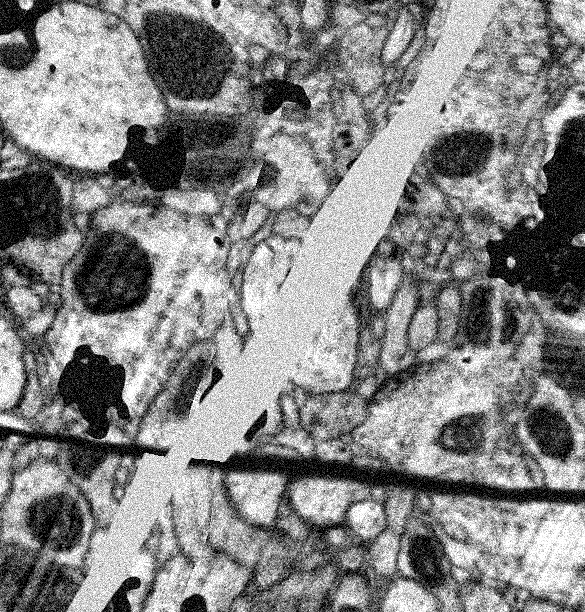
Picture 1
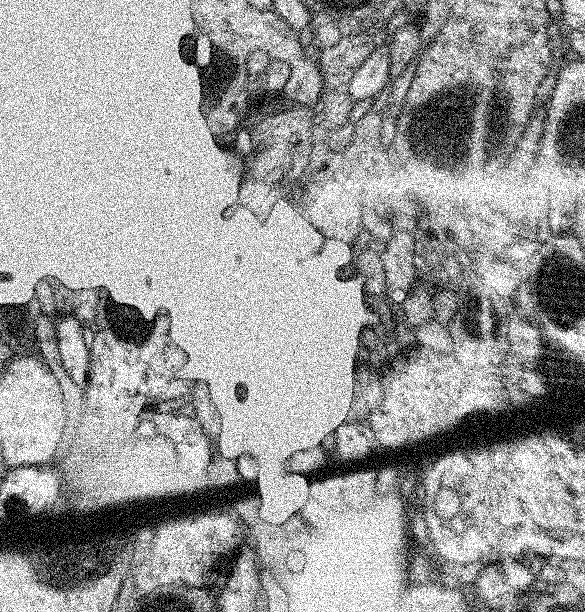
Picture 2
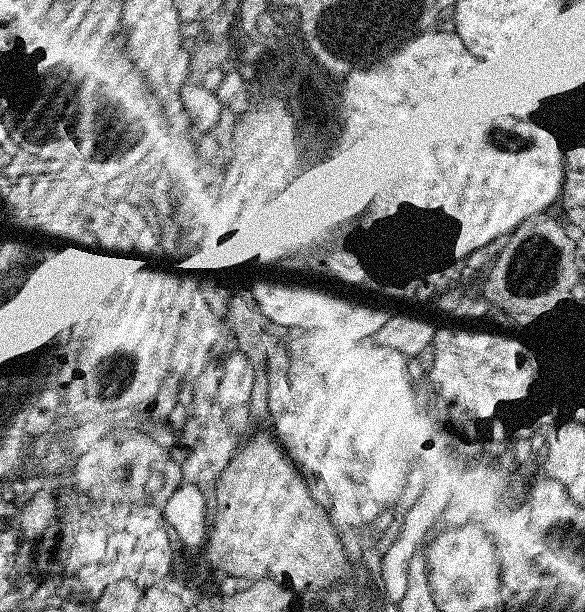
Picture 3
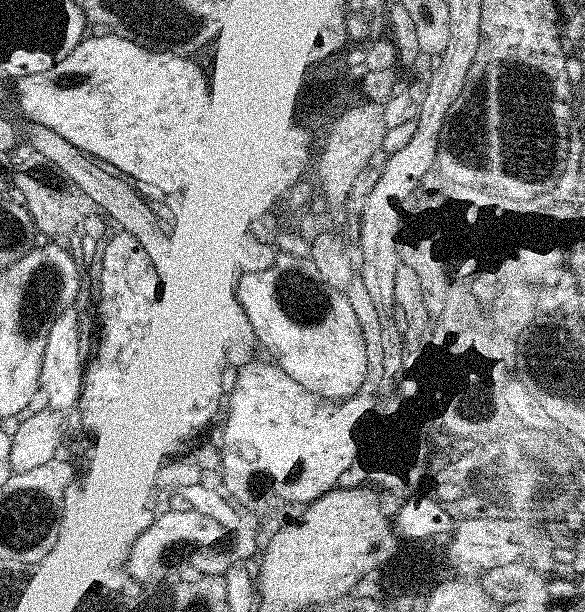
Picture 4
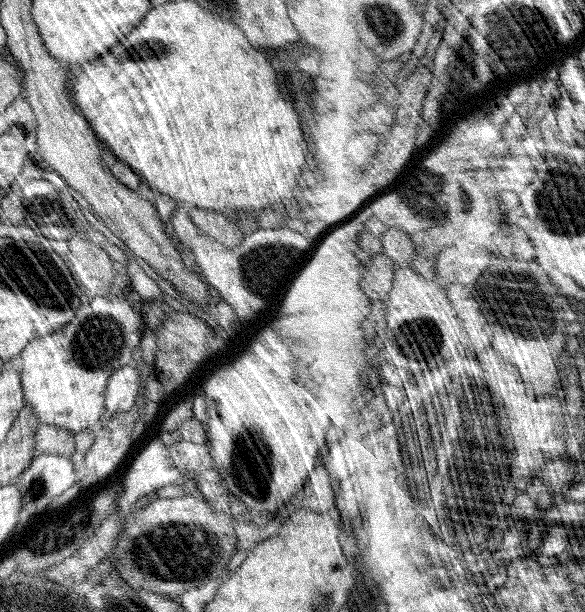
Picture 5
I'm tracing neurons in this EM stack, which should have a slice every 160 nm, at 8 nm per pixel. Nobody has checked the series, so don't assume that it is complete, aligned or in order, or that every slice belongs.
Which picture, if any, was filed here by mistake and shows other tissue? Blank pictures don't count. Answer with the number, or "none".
none

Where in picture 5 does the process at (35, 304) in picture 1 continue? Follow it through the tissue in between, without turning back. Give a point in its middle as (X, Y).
(124, 390)

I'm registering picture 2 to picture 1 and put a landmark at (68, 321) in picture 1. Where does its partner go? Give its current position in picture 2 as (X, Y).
(103, 354)

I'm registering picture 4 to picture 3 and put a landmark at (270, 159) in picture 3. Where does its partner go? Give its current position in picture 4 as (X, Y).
(326, 167)

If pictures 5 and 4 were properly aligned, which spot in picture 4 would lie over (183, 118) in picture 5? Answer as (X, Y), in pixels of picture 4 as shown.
(138, 126)

